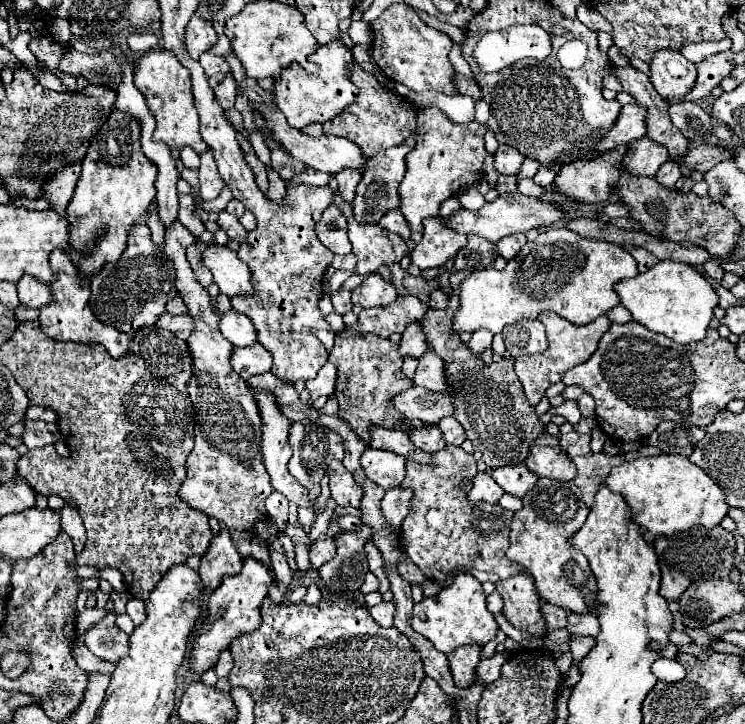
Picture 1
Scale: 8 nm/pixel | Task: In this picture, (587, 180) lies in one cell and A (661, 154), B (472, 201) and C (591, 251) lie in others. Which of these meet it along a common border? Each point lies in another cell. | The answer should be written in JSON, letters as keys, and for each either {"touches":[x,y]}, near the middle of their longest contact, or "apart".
{"A":{"touches":[623,156]},"B":"apart","C":"apart"}

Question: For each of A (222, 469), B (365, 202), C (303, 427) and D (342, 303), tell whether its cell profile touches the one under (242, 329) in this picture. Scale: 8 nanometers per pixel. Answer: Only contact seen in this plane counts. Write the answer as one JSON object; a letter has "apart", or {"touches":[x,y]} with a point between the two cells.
{"A":{"touches":[221,332]},"B":"apart","C":"apart","D":"apart"}

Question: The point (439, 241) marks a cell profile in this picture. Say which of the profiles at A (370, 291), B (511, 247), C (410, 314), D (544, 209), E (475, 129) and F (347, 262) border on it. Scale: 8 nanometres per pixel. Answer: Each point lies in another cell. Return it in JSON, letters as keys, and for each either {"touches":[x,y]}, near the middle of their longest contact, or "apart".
{"A":"apart","B":"apart","C":"apart","D":{"touches":[452,228]},"E":{"touches":[425,219]},"F":"apart"}

